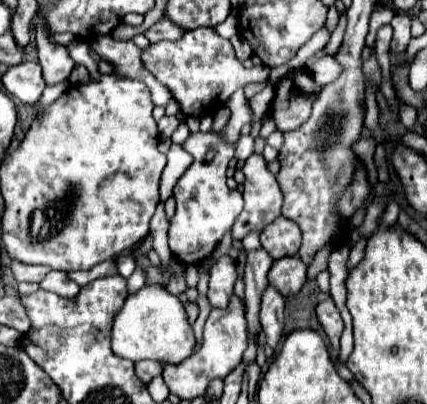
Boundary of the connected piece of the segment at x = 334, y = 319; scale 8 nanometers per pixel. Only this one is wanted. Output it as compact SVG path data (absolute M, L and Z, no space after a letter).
M326 298L318 304L316 308L316 314L318 314L318 320L326 332L326 336L330 338L330 348L332 348L332 362L336 362L336 356L338 356L338 350L340 350L340 334L344 330L344 322L342 322L342 316L338 312L338 308L334 306L332 298Z

